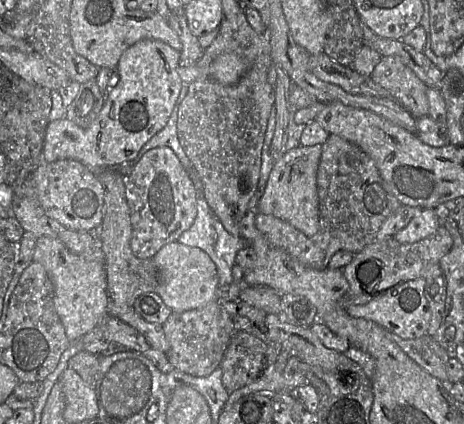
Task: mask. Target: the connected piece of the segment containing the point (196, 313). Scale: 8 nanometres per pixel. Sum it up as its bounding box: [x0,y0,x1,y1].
[162,296,236,377]

